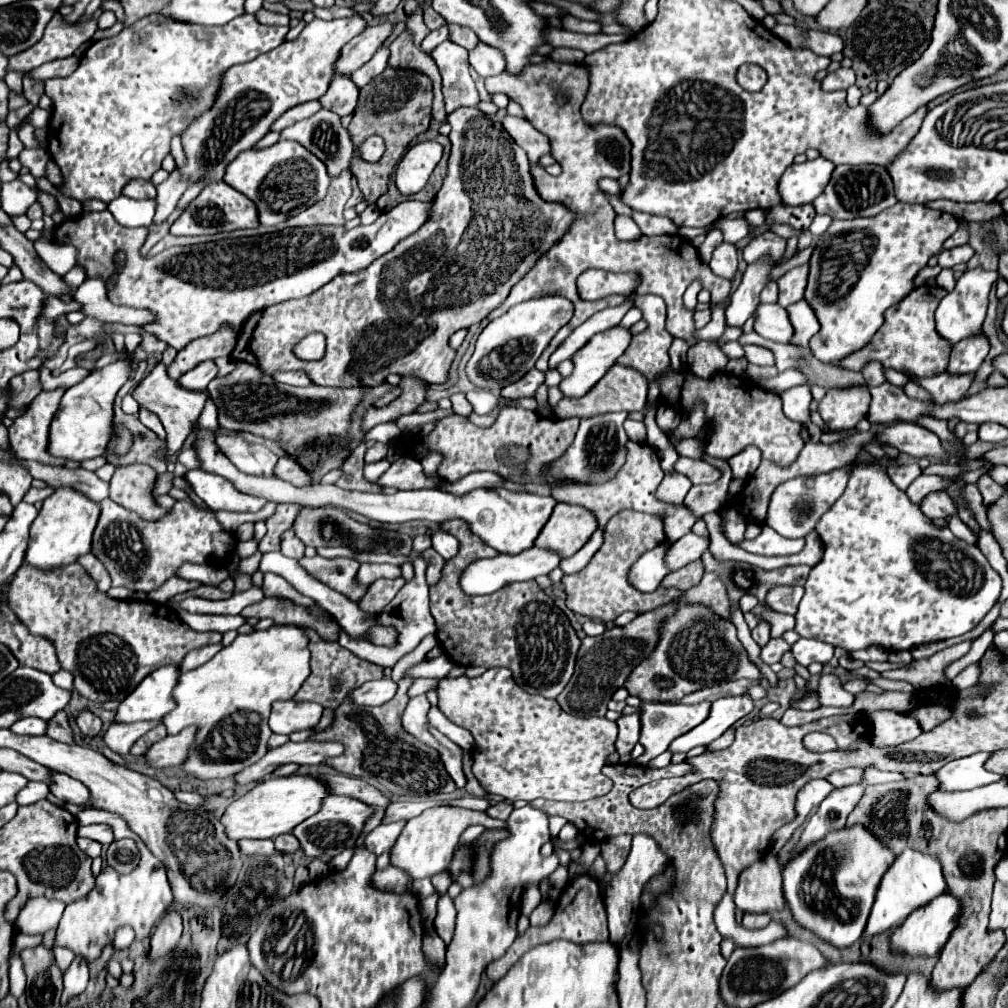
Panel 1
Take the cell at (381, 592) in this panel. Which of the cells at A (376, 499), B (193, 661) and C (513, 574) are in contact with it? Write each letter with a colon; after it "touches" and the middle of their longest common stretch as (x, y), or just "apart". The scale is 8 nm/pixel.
A: apart
B: apart
C: apart

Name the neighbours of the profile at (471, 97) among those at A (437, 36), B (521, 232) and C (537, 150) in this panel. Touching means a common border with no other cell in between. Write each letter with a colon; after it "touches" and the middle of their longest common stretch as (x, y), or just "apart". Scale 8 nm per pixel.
A: touches (438, 45)
B: touches (462, 106)
C: apart

